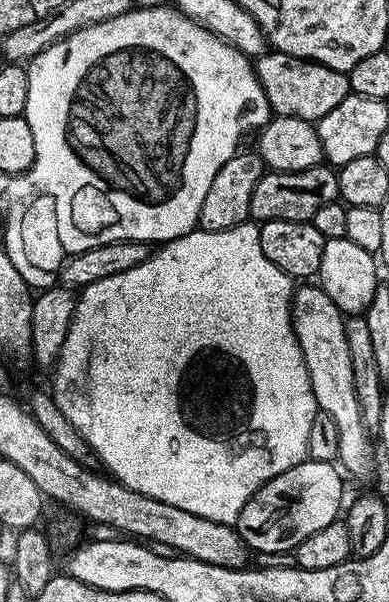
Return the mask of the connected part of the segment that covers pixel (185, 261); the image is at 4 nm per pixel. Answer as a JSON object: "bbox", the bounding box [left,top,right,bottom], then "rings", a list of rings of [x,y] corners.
{"bbox":[53,223,317,526],"rings":[[[244,223],[233,227],[229,231],[205,231],[198,227],[186,233],[184,237],[178,237],[172,241],[160,244],[159,249],[150,254],[147,260],[141,262],[137,267],[133,267],[129,271],[125,271],[121,275],[109,275],[109,279],[97,279],[97,283],[86,285],[78,294],[75,302],[75,314],[71,320],[67,338],[64,341],[64,347],[58,357],[58,362],[54,366],[55,373],[55,389],[53,388],[53,396],[61,411],[64,412],[65,418],[69,419],[69,423],[76,428],[76,431],[87,441],[96,458],[101,462],[108,474],[114,480],[118,481],[124,487],[140,492],[141,495],[147,495],[151,499],[160,500],[161,503],[169,503],[173,507],[181,507],[181,511],[190,511],[193,515],[197,515],[201,519],[213,519],[213,523],[225,523],[234,526],[239,520],[241,511],[245,507],[245,503],[249,503],[249,499],[255,492],[265,483],[269,483],[269,479],[273,479],[277,475],[281,475],[281,471],[289,471],[289,467],[293,467],[297,463],[308,460],[307,448],[309,447],[309,427],[313,427],[313,419],[317,412],[315,396],[311,390],[311,380],[307,374],[307,368],[303,362],[303,352],[295,338],[295,328],[291,326],[291,299],[293,296],[293,278],[285,275],[281,271],[281,267],[273,267],[273,263],[269,263],[269,259],[265,259],[265,251],[261,251],[261,239],[259,238],[259,225],[255,223]]]}

